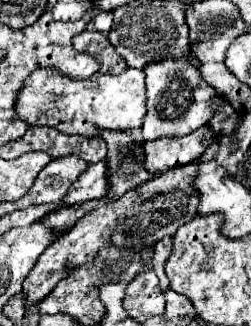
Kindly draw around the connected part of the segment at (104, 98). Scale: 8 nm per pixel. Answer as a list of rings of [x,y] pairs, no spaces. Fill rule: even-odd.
[[[129,68],[119,76],[95,72],[89,80],[69,80],[53,70],[37,70],[29,76],[25,88],[17,96],[17,112],[31,126],[51,126],[65,134],[95,136],[99,130],[137,130],[147,114],[145,110],[145,74],[143,70]]]

